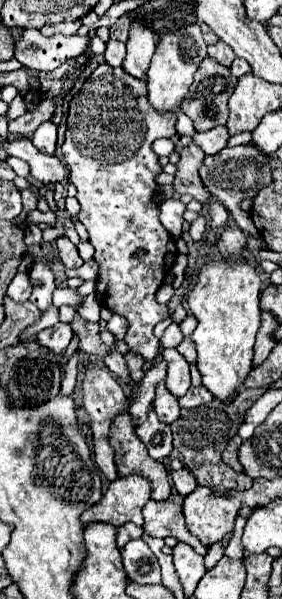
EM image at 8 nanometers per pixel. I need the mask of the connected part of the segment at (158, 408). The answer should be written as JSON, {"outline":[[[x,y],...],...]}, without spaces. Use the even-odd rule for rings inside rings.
{"outline":[[[159,382],[155,388],[155,400],[153,400],[153,410],[159,416],[163,424],[171,424],[179,418],[179,402],[177,398],[167,392],[165,382]]]}

